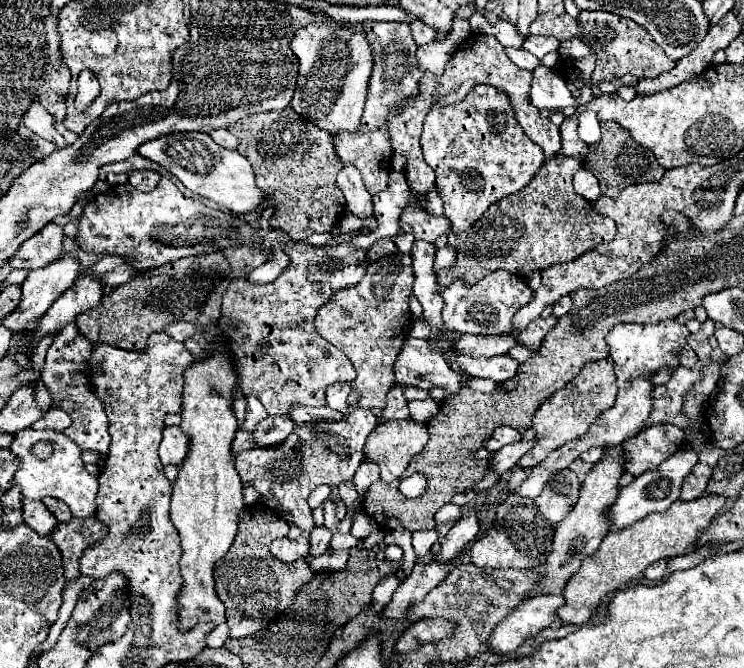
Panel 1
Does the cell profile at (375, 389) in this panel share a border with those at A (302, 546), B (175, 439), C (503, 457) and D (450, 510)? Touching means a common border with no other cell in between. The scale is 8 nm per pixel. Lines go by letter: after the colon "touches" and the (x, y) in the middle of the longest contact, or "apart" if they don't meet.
A: touches (363, 407)
B: apart
C: apart
D: apart

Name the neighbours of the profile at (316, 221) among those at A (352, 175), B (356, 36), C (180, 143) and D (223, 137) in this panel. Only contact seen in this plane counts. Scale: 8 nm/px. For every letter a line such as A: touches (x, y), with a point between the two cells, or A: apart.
A: touches (339, 187)
B: touches (308, 119)
C: touches (254, 176)
D: touches (235, 136)

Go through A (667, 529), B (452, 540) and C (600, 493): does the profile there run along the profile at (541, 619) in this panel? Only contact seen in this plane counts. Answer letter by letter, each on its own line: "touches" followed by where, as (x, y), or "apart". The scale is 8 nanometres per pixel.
A: touches (559, 608)
B: apart
C: touches (549, 593)

